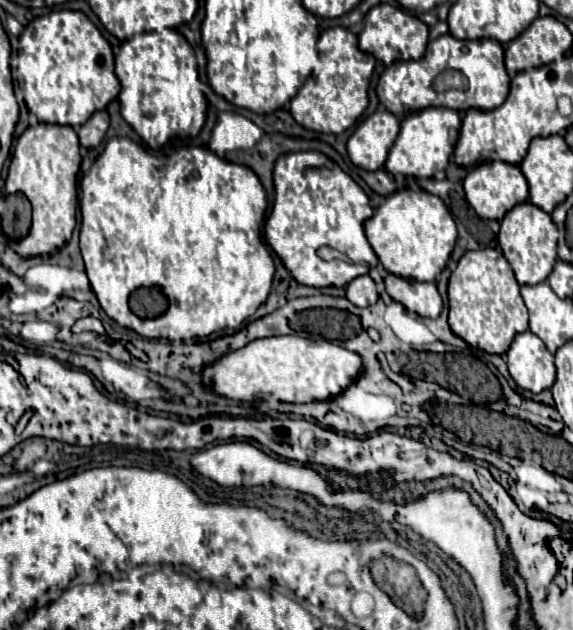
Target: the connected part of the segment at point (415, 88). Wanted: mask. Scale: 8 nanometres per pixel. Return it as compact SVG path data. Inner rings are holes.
M452 34L438 36L436 40L428 42L428 50L420 60L408 60L408 62L394 62L384 70L384 74L378 80L378 98L386 106L388 112L396 116L404 116L404 112L424 110L430 106L444 106L458 112L466 112L468 108L480 108L480 110L492 110L494 106L500 106L506 100L506 94L510 90L510 76L504 68L504 46L496 40L482 38L482 40L458 40ZM446 70L458 70L468 80L466 90L444 90L436 92L434 78L440 72Z

